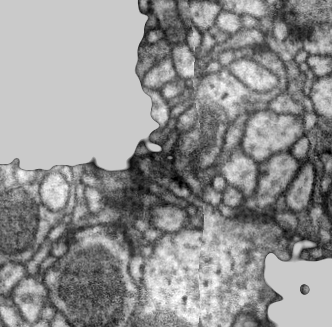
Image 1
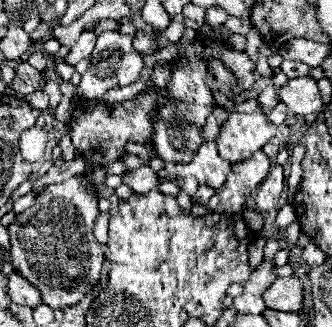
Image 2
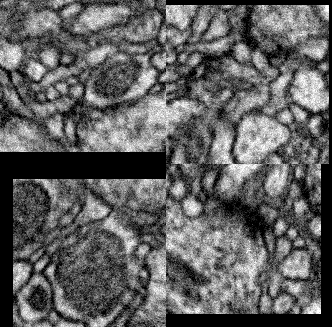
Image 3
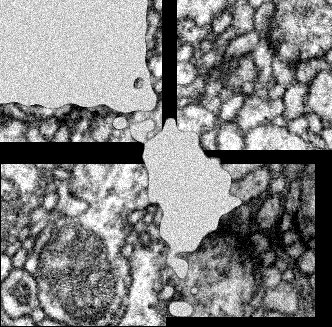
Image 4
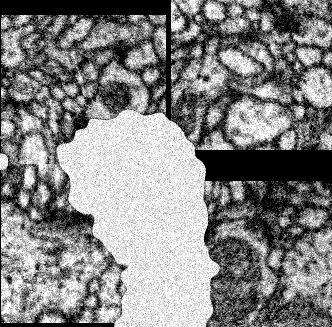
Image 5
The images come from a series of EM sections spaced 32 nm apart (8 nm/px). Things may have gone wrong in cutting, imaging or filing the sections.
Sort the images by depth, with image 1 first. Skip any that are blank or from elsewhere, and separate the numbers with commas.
1, 5, 2, 3, 4

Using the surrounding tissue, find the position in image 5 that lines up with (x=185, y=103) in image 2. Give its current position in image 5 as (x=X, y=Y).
(x=193, y=91)

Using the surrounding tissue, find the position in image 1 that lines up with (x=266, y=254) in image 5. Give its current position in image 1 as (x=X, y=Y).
(x=128, y=263)

